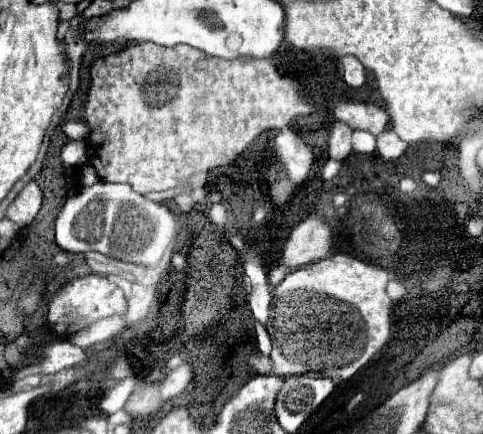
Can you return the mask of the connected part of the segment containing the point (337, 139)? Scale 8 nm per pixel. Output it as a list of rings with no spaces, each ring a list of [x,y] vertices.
[[[341,120],[333,122],[331,132],[329,132],[329,140],[327,140],[329,158],[343,162],[351,154],[351,132],[353,130],[345,122],[341,122]]]

